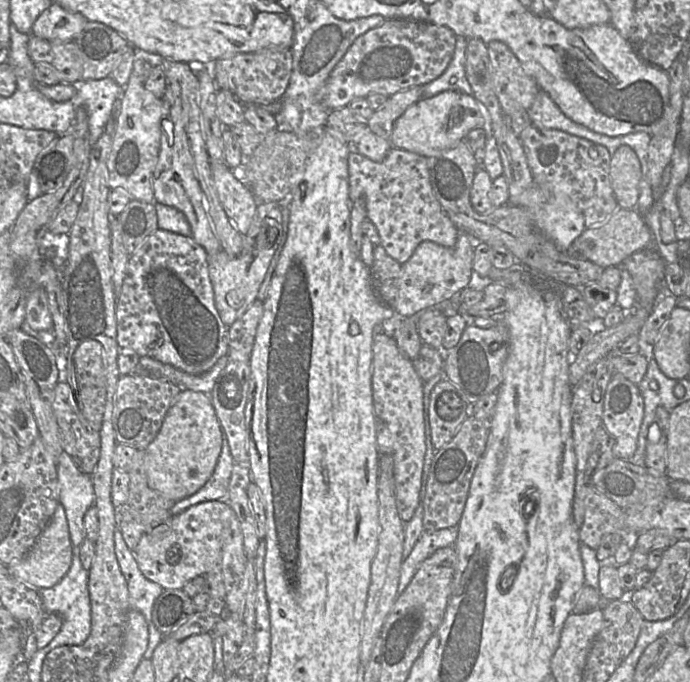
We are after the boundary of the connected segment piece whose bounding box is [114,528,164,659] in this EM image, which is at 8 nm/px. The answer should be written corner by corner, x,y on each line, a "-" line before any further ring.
116,528
114,533
114,542
116,557
126,579
130,596
130,606
144,616
148,625
149,640
144,658
151,659
155,648
164,637
152,620
153,603
164,591
164,588
148,580
142,574
138,567
134,552
128,548
118,528

